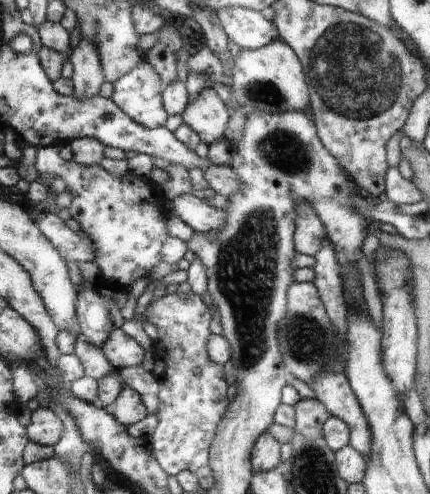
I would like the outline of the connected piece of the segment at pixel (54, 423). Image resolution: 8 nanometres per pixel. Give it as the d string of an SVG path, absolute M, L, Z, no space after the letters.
M39 407L31 414L28 438L36 444L54 447L65 436L65 430L64 422L55 411Z

